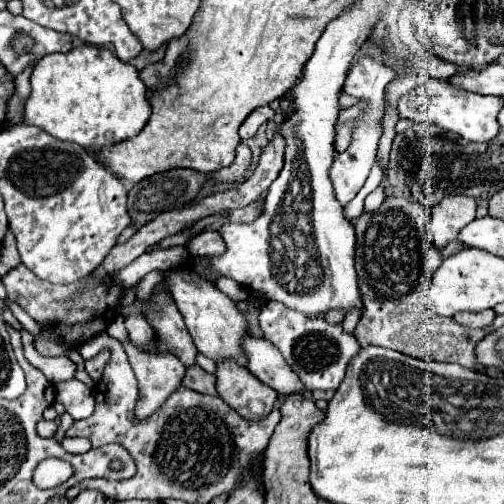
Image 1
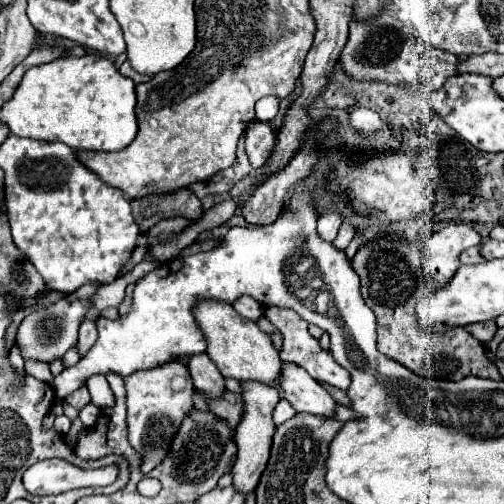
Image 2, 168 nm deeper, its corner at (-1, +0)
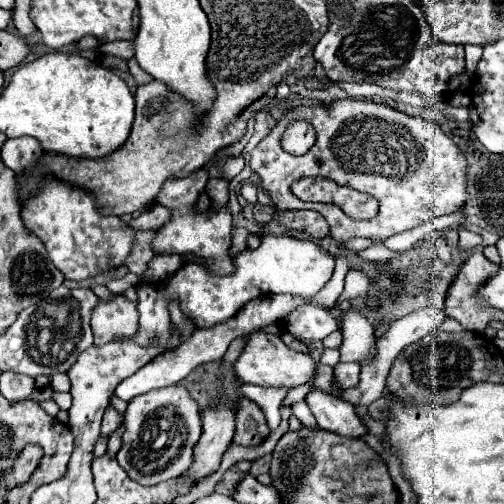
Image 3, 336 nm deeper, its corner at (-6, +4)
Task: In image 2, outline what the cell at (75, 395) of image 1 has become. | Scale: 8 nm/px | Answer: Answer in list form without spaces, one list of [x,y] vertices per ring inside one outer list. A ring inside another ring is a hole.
[[[87,404],[87,406],[79,412],[79,418],[83,420],[83,424],[85,424],[85,426],[95,424],[97,416],[99,416],[99,408],[97,408],[97,406],[93,406],[93,404]]]

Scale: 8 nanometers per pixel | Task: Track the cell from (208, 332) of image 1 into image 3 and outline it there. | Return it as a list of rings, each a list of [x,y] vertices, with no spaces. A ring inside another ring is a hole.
[[[254,330],[246,336],[246,344],[234,362],[236,376],[246,384],[258,386],[286,386],[294,388],[308,382],[314,376],[316,362],[306,352],[290,350],[276,334],[268,334],[264,330]]]

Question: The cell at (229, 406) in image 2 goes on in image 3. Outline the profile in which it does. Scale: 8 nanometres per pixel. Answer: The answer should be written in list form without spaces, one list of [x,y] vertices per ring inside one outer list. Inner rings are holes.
[[[240,398],[236,410],[236,434],[232,442],[240,446],[258,446],[268,434],[270,430],[262,408],[248,398]]]

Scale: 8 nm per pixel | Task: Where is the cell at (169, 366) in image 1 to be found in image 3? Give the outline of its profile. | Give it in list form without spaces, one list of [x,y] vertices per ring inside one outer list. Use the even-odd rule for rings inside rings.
[[[168,386],[140,396],[134,396],[124,414],[124,442],[118,452],[118,462],[126,468],[128,476],[138,484],[158,484],[168,478],[180,476],[192,464],[192,448],[202,434],[202,420],[196,400],[188,388]]]

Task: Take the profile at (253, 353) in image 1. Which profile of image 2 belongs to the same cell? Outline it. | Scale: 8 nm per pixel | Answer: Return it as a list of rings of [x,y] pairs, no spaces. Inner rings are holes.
[[[283,362],[279,382],[281,382],[285,398],[293,404],[297,412],[309,412],[323,418],[335,418],[337,402],[301,366]]]

